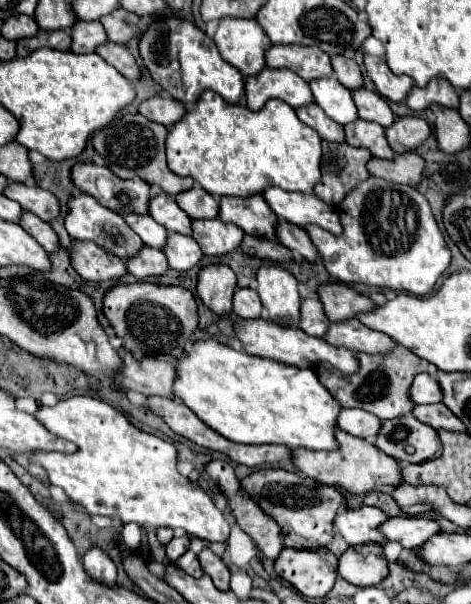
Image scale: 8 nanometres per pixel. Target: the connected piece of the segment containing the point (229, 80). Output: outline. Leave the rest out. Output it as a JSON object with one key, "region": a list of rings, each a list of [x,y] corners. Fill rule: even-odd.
{"region":[[[152,18],[152,24],[138,40],[142,62],[150,76],[176,100],[194,102],[204,90],[218,92],[226,102],[236,104],[244,92],[244,78],[226,60],[220,60],[216,44],[190,20],[184,18]],[[182,74],[182,80],[180,80]],[[186,90],[186,96],[184,96]]]}

